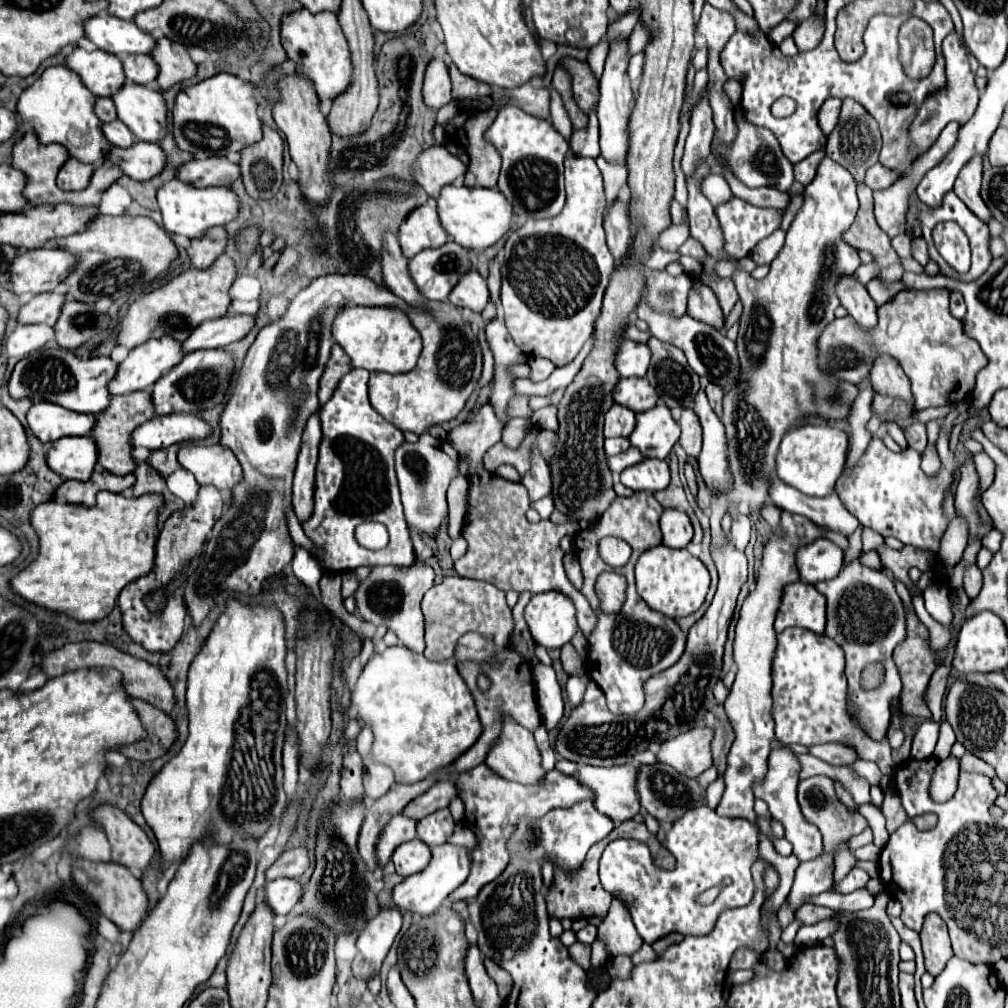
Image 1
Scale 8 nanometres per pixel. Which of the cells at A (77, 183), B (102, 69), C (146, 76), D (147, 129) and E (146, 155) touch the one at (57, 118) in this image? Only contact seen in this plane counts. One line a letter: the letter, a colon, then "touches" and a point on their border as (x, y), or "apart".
A: touches (81, 160)
B: touches (81, 81)
C: apart
D: apart
E: touches (107, 152)

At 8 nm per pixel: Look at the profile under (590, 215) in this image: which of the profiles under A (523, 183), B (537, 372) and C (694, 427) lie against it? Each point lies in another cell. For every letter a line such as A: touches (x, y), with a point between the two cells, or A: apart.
A: touches (564, 195)
B: touches (543, 357)
C: apart

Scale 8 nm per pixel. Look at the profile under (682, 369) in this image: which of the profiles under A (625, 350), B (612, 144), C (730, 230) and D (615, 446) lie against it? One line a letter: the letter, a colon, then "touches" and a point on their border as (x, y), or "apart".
A: touches (650, 358)
B: apart
C: apart
D: apart

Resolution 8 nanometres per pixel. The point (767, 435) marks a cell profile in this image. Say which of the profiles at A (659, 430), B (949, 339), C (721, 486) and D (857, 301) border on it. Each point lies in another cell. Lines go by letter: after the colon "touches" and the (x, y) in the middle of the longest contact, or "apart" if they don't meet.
A: apart
B: touches (818, 364)
C: touches (728, 459)
D: touches (836, 288)

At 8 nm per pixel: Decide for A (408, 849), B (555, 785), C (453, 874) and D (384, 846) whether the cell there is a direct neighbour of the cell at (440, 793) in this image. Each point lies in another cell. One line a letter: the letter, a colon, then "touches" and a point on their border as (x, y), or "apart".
A: apart
B: touches (455, 788)
C: apart
D: touches (408, 818)

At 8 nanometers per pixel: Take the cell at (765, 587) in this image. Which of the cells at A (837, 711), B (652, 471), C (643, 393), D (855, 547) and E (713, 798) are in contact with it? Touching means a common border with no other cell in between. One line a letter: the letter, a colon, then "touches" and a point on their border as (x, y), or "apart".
A: touches (771, 686)
B: apart
C: apart
D: touches (849, 544)
E: touches (723, 792)

